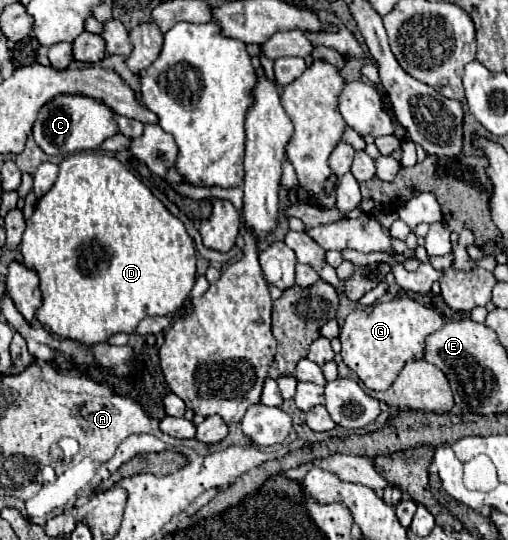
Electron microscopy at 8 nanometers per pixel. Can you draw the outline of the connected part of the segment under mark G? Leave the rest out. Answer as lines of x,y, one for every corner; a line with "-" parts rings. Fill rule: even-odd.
408,296
354,310
348,314
338,336
342,342
342,360
358,374
366,388
386,390
392,386
406,362
422,356
424,338
444,326
444,322
446,320
438,312
418,304

